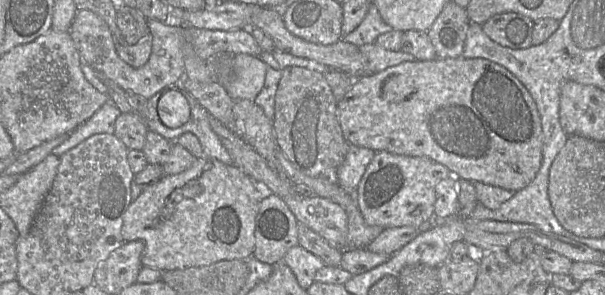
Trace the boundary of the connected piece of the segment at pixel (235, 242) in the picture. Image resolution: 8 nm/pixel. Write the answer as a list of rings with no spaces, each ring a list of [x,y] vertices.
[[[202,156],[185,171],[164,175],[143,189],[124,213],[121,235],[124,242],[142,240],[145,244],[141,254],[142,265],[160,271],[206,266],[221,260],[247,259],[255,247],[256,217],[263,193],[263,189],[234,164]]]

